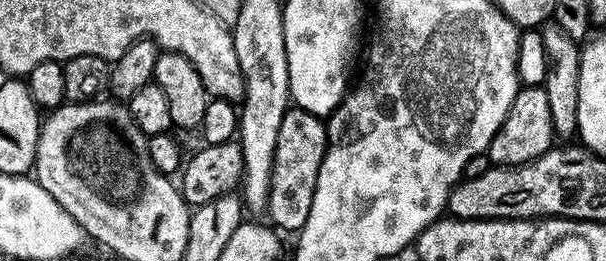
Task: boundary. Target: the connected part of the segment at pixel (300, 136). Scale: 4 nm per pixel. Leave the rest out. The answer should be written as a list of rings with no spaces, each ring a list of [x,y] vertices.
[[[298,106],[284,114],[274,149],[266,212],[267,218],[272,218],[271,222],[281,232],[298,233],[306,225],[306,217],[310,217],[310,205],[314,201],[314,189],[318,185],[318,169],[327,148],[328,128],[321,116],[311,115]]]

